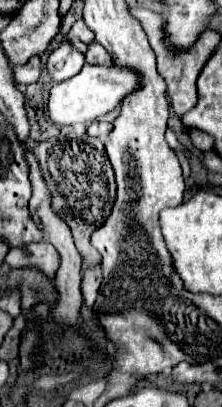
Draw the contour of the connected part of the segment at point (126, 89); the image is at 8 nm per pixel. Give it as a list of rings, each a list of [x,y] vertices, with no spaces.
[[[85,65],[75,77],[51,87],[47,111],[51,121],[57,125],[93,123],[95,119],[113,111],[129,93],[137,91],[139,87],[141,87],[141,75],[129,67]]]

